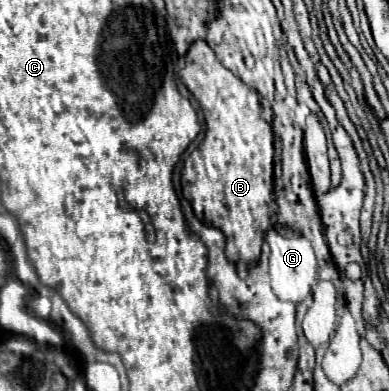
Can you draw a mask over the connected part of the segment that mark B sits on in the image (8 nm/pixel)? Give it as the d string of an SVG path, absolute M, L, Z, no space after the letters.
M195 41L178 76L195 95L205 123L205 139L184 161L182 194L191 199L199 221L225 233L225 255L231 261L253 265L261 255L263 237L271 225L271 191L273 191L273 131L261 117L257 91L247 87L237 75L225 69L205 41Z

